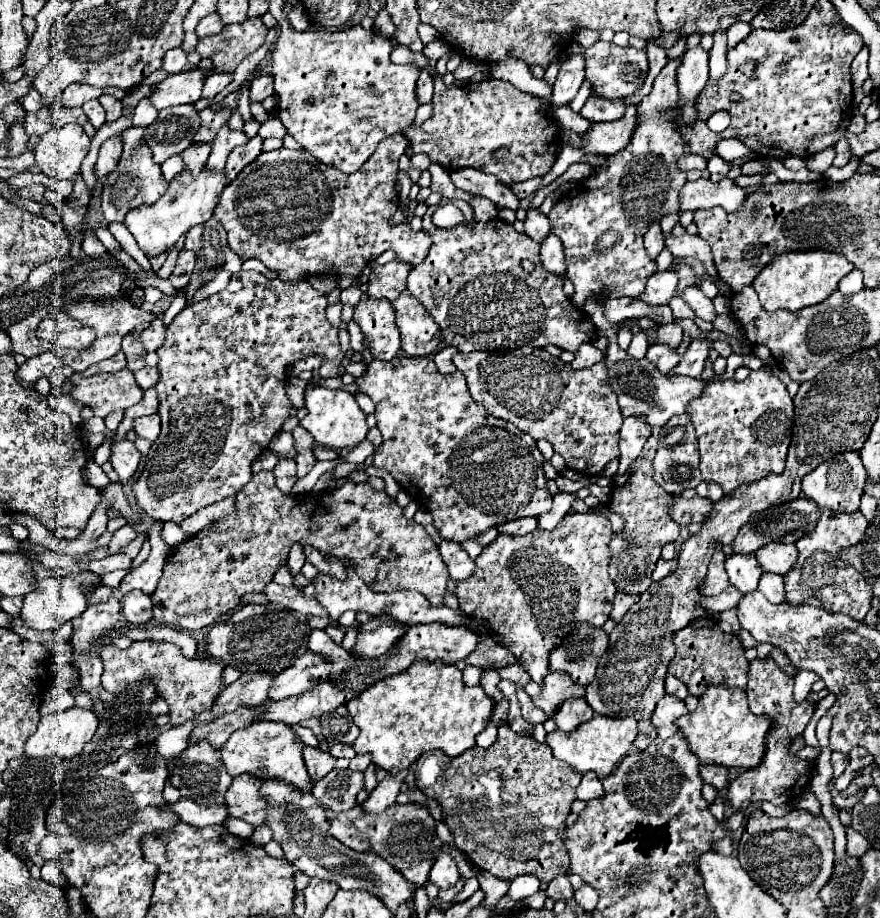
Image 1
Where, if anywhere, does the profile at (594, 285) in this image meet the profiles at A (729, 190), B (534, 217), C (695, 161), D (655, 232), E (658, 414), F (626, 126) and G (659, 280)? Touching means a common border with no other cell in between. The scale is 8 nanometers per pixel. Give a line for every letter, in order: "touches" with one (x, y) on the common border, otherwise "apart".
A: touches (678, 196)
B: touches (548, 223)
C: touches (678, 161)
D: touches (644, 247)
E: touches (591, 299)
F: touches (631, 135)
G: touches (646, 283)

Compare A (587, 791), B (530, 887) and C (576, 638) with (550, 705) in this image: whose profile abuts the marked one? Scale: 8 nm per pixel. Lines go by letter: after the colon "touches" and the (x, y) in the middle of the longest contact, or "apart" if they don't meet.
A: apart
B: apart
C: touches (568, 676)

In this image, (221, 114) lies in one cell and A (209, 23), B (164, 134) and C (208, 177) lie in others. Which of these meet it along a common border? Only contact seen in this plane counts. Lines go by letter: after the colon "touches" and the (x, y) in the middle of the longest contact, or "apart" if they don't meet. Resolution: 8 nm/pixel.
A: apart
B: touches (198, 127)
C: apart

